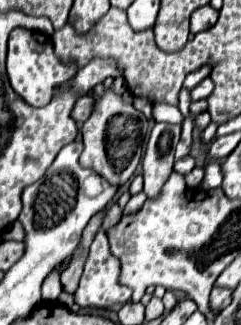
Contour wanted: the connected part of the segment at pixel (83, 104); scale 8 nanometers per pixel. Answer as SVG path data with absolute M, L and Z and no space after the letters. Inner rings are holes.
M82 96L82 98L78 98L76 104L74 104L74 108L72 108L72 118L74 118L74 122L82 124L82 122L90 116L92 104L94 104L92 96Z

